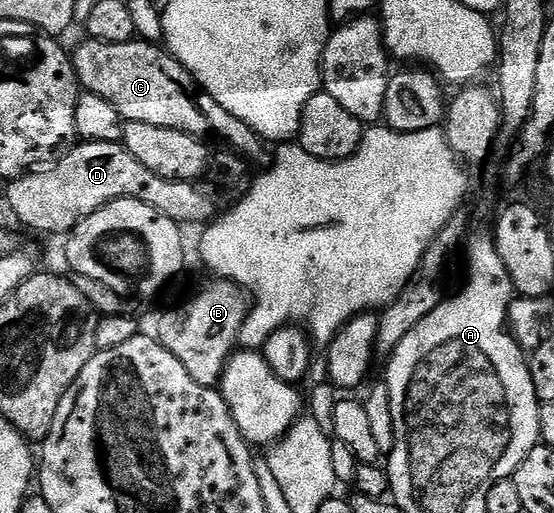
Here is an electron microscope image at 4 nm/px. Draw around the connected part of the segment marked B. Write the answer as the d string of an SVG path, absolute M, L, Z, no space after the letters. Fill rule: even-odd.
M227 280L212 281L216 282L210 283L185 308L184 314L180 310L166 311L161 316L160 323L156 326L154 337L157 342L162 344L162 348L174 352L174 356L178 356L178 360L182 360L182 365L186 367L186 372L190 372L190 376L194 376L194 380L198 380L198 384L215 387L219 383L220 377L224 375L224 366L228 363L228 359L232 357L234 351L237 349L240 329L248 318L250 302L246 297L245 291L241 290L236 283Z

